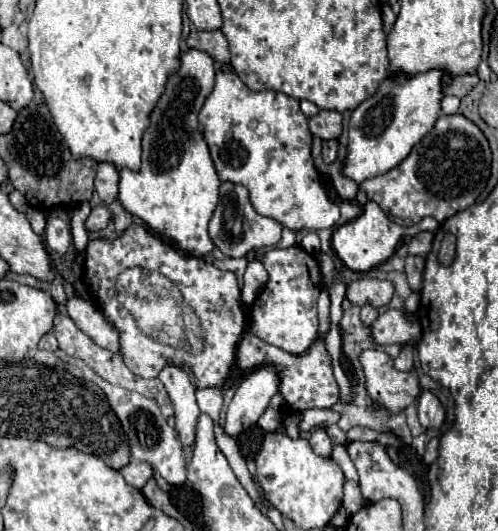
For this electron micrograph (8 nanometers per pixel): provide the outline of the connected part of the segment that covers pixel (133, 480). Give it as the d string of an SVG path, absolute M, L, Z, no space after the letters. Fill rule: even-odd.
M131 462L125 468L121 468L121 474L127 480L127 484L141 490L145 486L145 482L153 476L153 468L147 462Z

